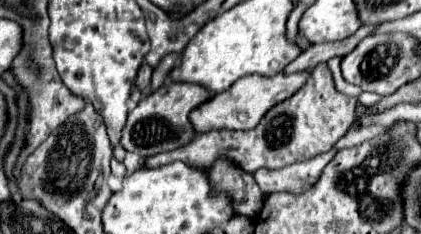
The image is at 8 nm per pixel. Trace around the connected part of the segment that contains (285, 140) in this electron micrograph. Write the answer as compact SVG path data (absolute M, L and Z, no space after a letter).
M319 64L313 68L307 84L295 96L273 106L257 124L257 128L249 132L221 128L221 130L211 130L207 134L199 134L187 146L147 158L147 168L159 168L169 162L181 160L191 168L201 168L203 172L207 172L215 164L215 160L231 160L247 174L255 174L259 168L279 170L289 164L329 152L333 144L341 136L345 136L347 130L353 126L355 106L357 106L357 98L339 94L333 86L333 76L327 64Z

